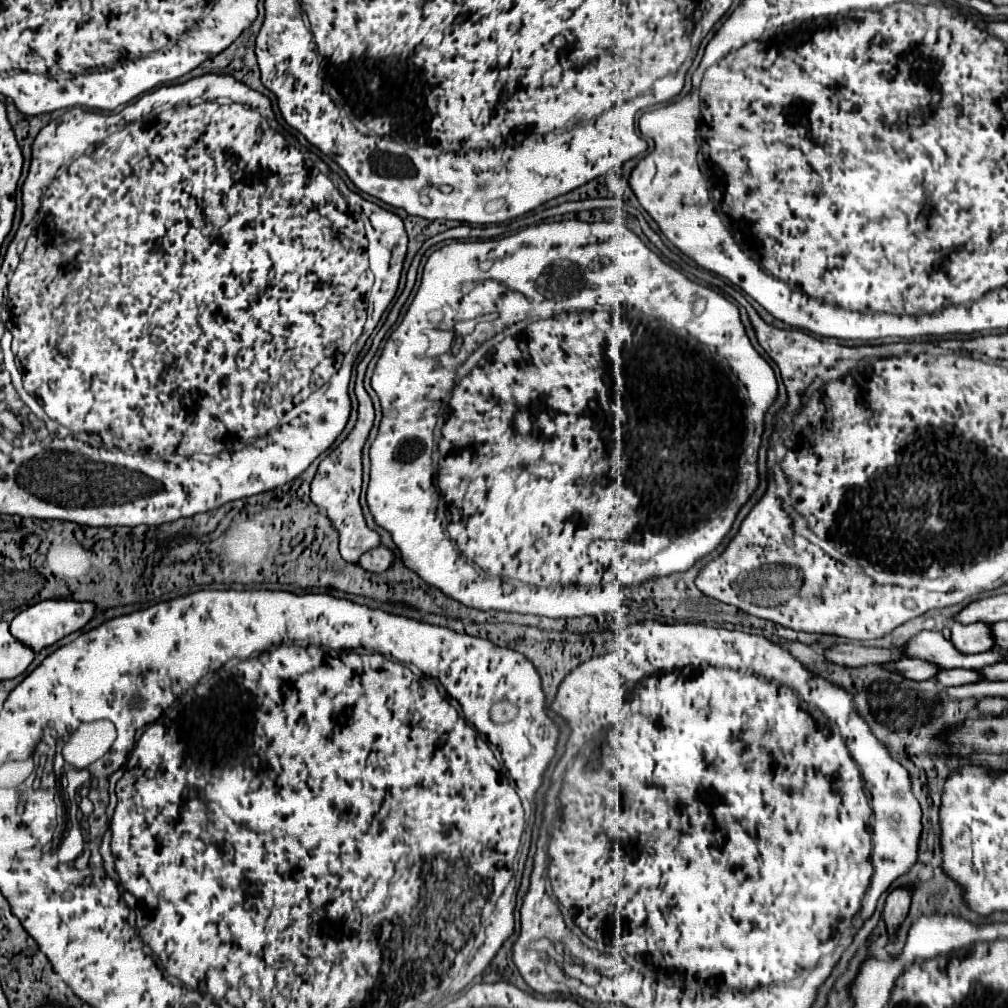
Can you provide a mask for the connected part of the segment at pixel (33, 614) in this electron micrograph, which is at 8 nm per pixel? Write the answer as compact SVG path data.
M48 599L48 601L40 601L32 607L28 607L26 611L18 613L12 623L10 623L10 631L12 635L22 641L24 645L32 647L36 653L42 647L48 647L52 643L56 643L58 639L82 629L92 615L96 613L96 605L88 603L88 601L66 601L66 599Z

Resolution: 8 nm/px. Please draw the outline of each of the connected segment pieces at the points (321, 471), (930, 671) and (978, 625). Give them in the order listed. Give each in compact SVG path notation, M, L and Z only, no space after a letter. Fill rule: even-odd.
M509 224L490 225L486 227L458 225L458 227L454 227L454 229L448 229L448 231L444 231L444 233L440 233L440 235L436 235L428 241L425 241L413 258L407 272L405 288L394 303L380 331L374 337L371 348L369 352L366 353L366 357L364 357L364 359L360 361L360 365L358 365L356 389L354 389L354 391L356 391L356 397L358 397L358 403L360 403L360 407L358 407L358 423L356 423L356 427L352 429L352 433L350 433L328 457L324 457L324 459L320 461L320 467L318 467L316 477L314 477L314 481L312 481L312 487L310 487L310 499L312 499L318 507L326 509L326 515L328 515L328 519L332 521L332 527L334 527L334 529L338 531L338 535L340 535L340 555L342 555L342 559L348 561L348 563L358 565L360 557L362 557L366 551L372 551L372 549L380 547L380 535L378 535L376 531L372 531L372 529L366 525L364 515L362 515L362 507L360 507L360 501L358 501L358 499L360 499L360 487L362 487L362 449L364 449L364 443L366 443L366 439L368 439L368 435L370 435L370 429L372 429L372 425L374 425L374 407L372 407L372 399L370 399L370 395L366 393L364 383L362 383L362 381L364 381L366 367L368 367L370 359L374 357L376 349L380 346L385 335L397 321L401 308L414 287L417 270L426 250L441 241L448 241L448 239L492 239L503 235L503 233L507 234L511 229Z
M904 659L904 661L898 661L898 663L888 665L888 667L902 673L908 679L914 679L914 681L934 679L938 675L938 671L940 671L940 667L936 663L926 661L926 659Z
M976 621L970 625L954 623L950 641L956 645L956 649L962 649L962 653L982 653L984 649L994 647L992 625L984 621Z

